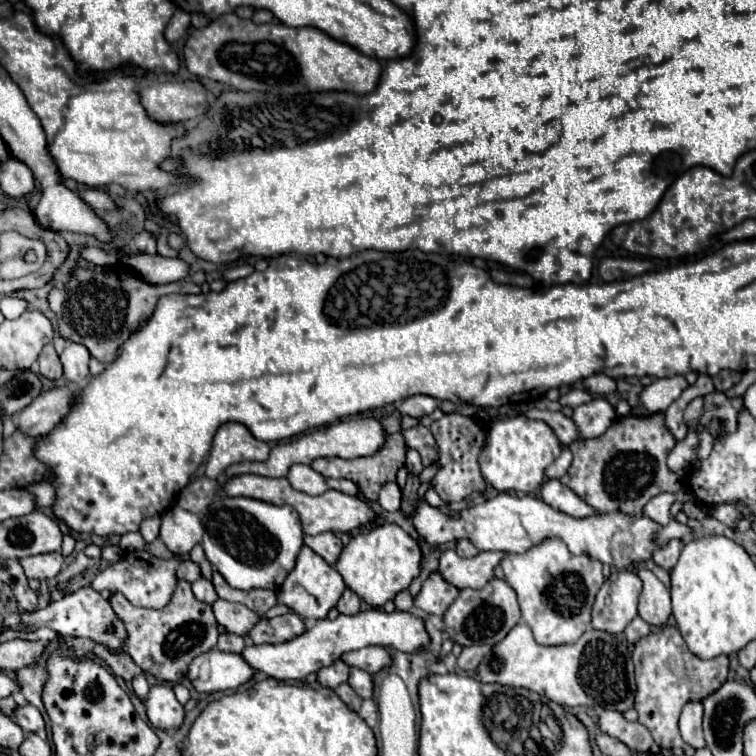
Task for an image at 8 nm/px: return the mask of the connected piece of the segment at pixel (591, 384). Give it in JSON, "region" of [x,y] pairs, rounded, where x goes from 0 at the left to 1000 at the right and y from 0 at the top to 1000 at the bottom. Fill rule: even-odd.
{"region":[[[786,495],[786,497],[772,503],[772,513],[780,521],[796,521],[799,524],[799,521],[815,516],[815,505],[810,500],[804,500],[802,495]]]}

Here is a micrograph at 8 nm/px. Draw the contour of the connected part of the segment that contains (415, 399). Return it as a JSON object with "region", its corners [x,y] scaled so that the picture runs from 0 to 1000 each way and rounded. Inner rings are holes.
{"region":[[[542,524],[529,534],[526,542],[532,548],[540,548],[540,550],[548,550],[556,556],[558,550],[571,548],[577,540],[579,540],[579,529],[571,524]]]}

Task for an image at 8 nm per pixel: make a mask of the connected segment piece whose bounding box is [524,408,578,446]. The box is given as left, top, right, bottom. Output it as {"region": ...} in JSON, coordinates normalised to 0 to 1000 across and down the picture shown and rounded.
{"region":[[[701,540],[693,545],[696,553],[706,553],[706,556],[717,556],[722,558],[733,571],[735,577],[741,579],[743,587],[754,587],[757,582],[765,579],[765,566],[759,561],[757,553],[746,550],[743,545],[728,545],[728,542],[712,542],[712,540]]]}

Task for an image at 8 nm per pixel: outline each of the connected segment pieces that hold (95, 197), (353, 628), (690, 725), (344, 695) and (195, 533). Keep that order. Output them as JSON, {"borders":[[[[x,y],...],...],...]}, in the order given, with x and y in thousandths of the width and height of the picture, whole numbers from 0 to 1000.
{"borders":[[[[114,249],[114,251],[103,251],[103,254],[106,254],[108,265],[111,265],[116,272],[127,275],[127,278],[148,278],[148,275],[151,275],[143,254],[138,254],[138,251]]],[[[481,807],[468,815],[447,815],[444,820],[418,820],[415,828],[413,823],[407,825],[405,836],[373,849],[373,852],[333,852],[320,860],[320,870],[339,886],[352,892],[354,897],[365,899],[402,899],[407,892],[421,889],[429,881],[437,881],[444,876],[455,862],[474,860],[481,854],[524,854],[526,860],[545,862],[553,860],[561,849],[566,849],[566,839],[561,833],[561,823],[542,810],[508,810],[508,807]]],[[[910,929],[910,934],[902,937],[898,948],[898,964],[902,979],[913,984],[915,989],[934,987],[929,974],[929,931],[926,929]]],[[[450,905],[447,910],[444,910],[444,918],[450,921],[450,926],[463,937],[463,939],[468,939],[468,942],[474,942],[476,939],[476,931],[479,931],[479,923],[460,907],[460,905]]],[[[228,669],[214,680],[212,712],[230,733],[249,733],[267,714],[267,693],[259,680]]]]}

